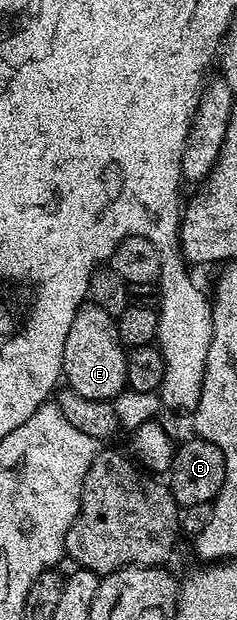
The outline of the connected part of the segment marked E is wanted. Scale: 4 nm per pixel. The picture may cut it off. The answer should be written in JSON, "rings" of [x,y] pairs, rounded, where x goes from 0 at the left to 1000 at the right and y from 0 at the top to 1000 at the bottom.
{"rings":[[[367,487],[333,498],[304,531],[287,531],[287,550],[270,550],[270,582],[262,584],[262,602],[270,618],[291,629],[338,634],[338,640],[376,644],[422,644],[477,647],[536,629],[532,623],[532,568],[536,561],[515,558],[506,537],[485,510],[439,505],[401,489]]]}

